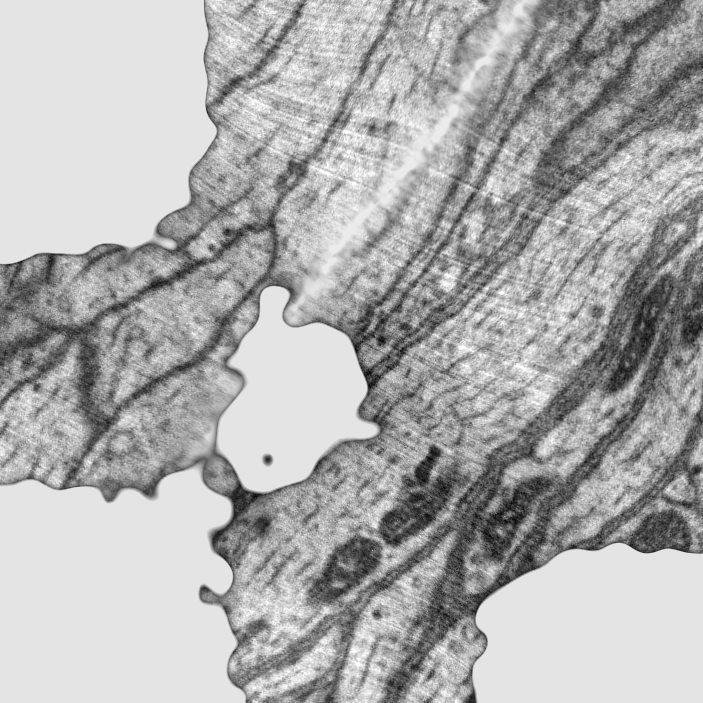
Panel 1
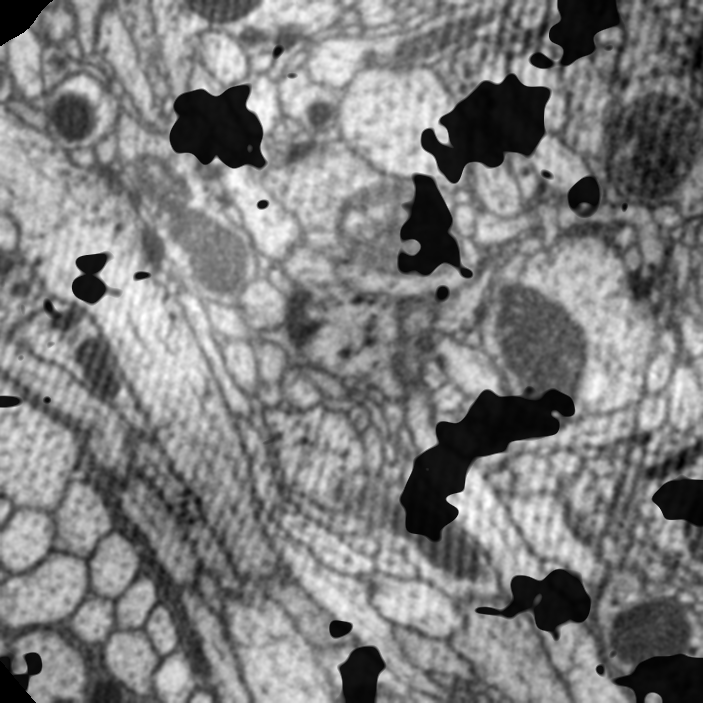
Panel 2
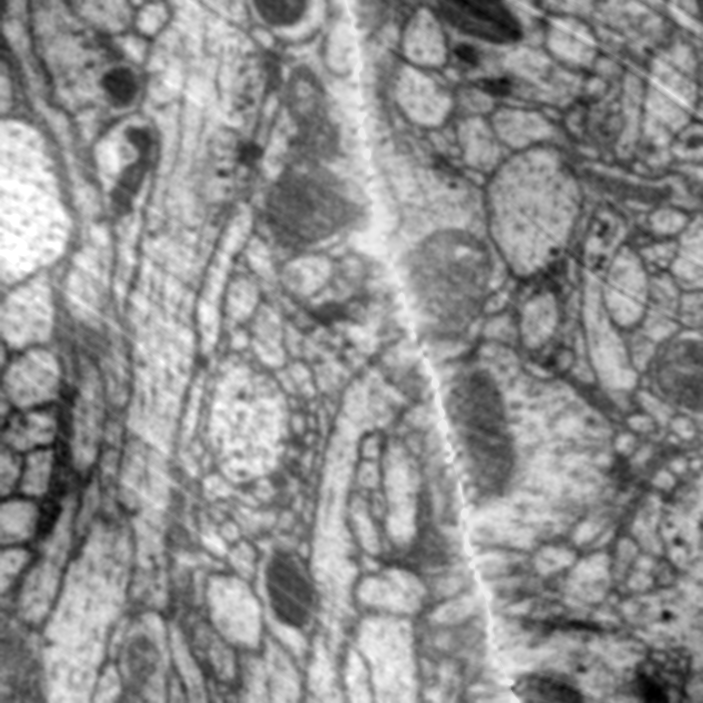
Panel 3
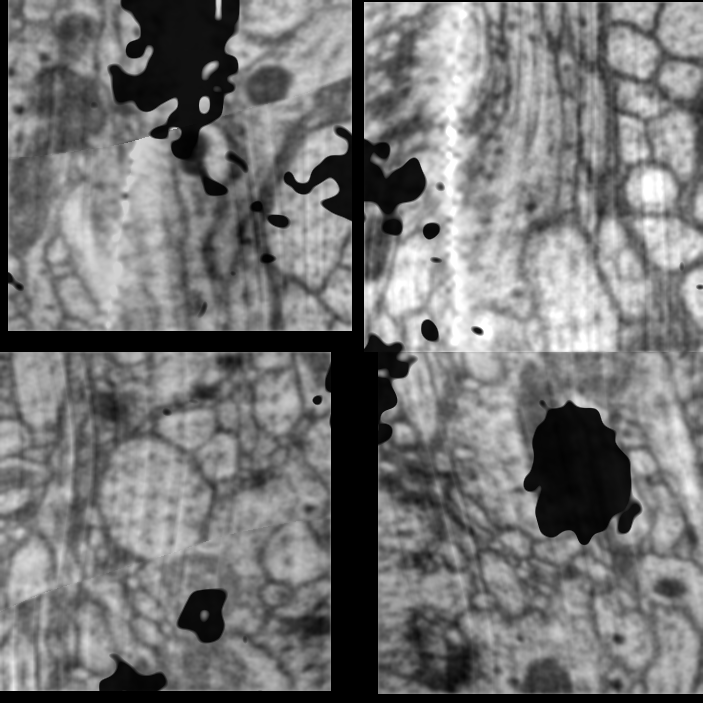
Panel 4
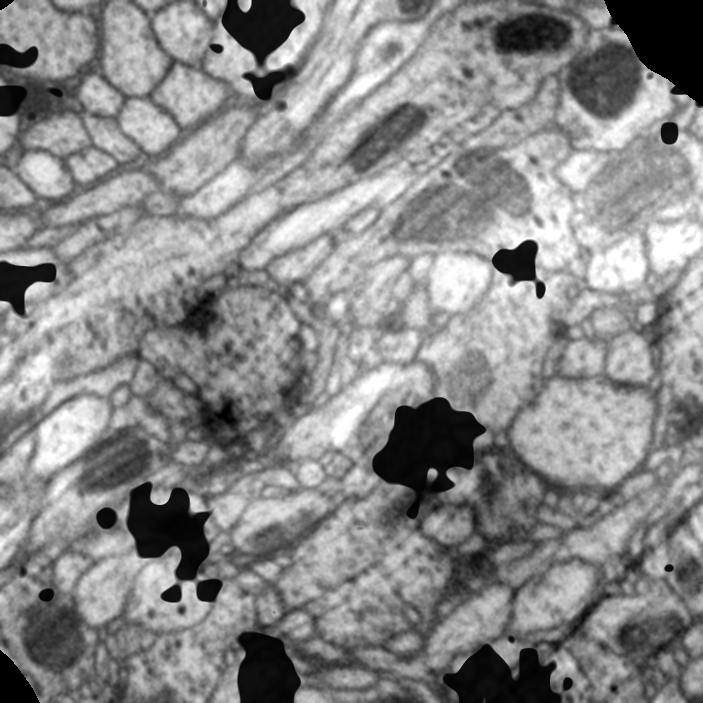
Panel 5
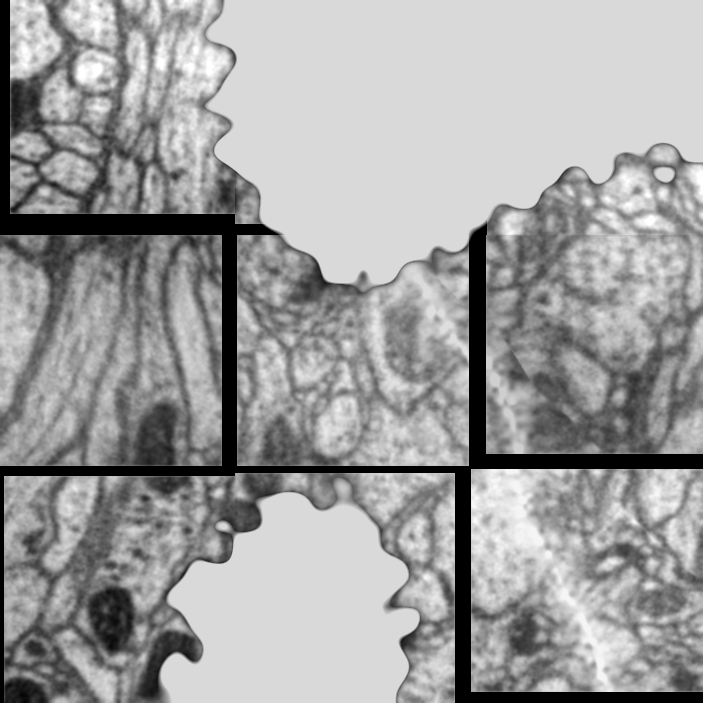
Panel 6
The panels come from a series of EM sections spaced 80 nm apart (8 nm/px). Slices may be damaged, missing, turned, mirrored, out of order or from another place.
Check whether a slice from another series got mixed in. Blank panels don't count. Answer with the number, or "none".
1

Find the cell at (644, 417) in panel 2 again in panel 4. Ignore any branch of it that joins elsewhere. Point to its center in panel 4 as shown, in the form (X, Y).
(517, 544)

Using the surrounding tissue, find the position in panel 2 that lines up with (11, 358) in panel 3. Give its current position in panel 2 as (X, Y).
(94, 565)

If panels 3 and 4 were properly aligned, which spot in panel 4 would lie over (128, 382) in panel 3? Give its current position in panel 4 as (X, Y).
(558, 43)

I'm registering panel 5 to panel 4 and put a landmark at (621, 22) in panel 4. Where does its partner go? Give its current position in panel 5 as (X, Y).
(178, 113)

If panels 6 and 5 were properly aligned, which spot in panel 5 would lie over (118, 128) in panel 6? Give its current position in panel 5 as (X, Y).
(115, 186)

